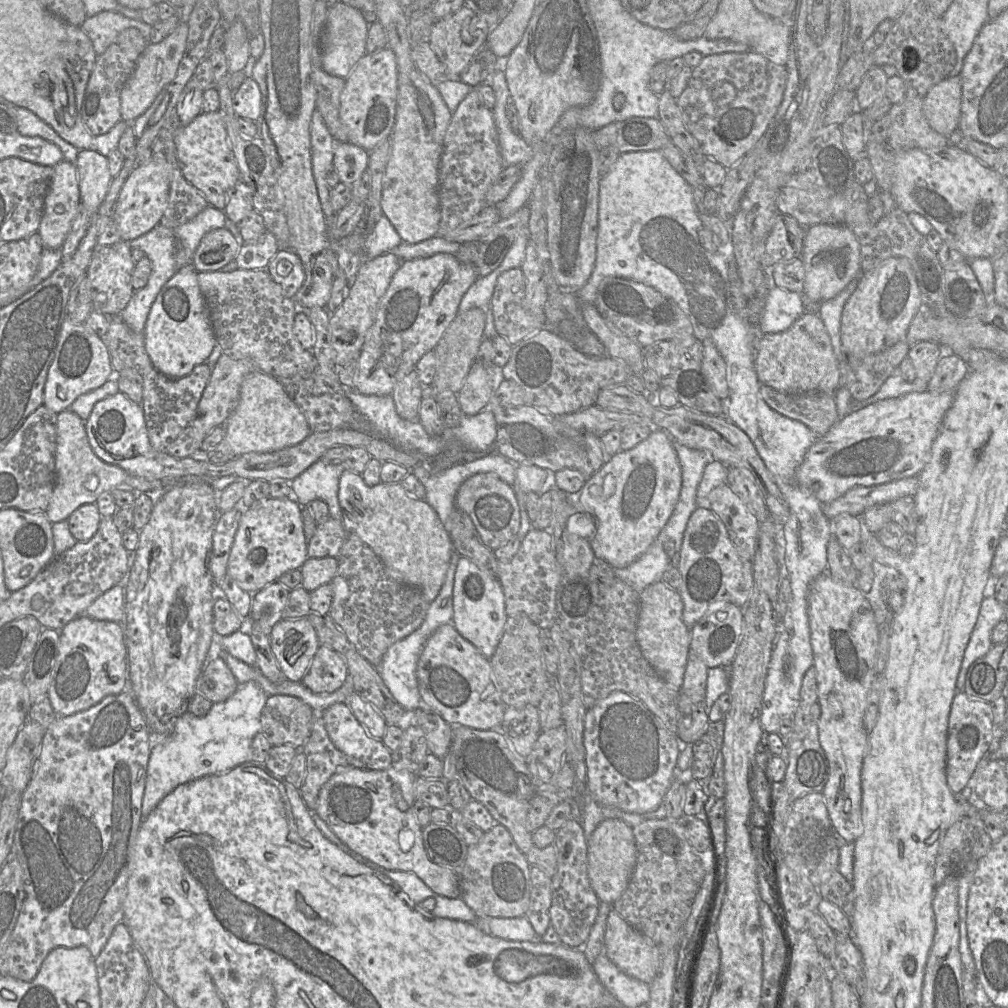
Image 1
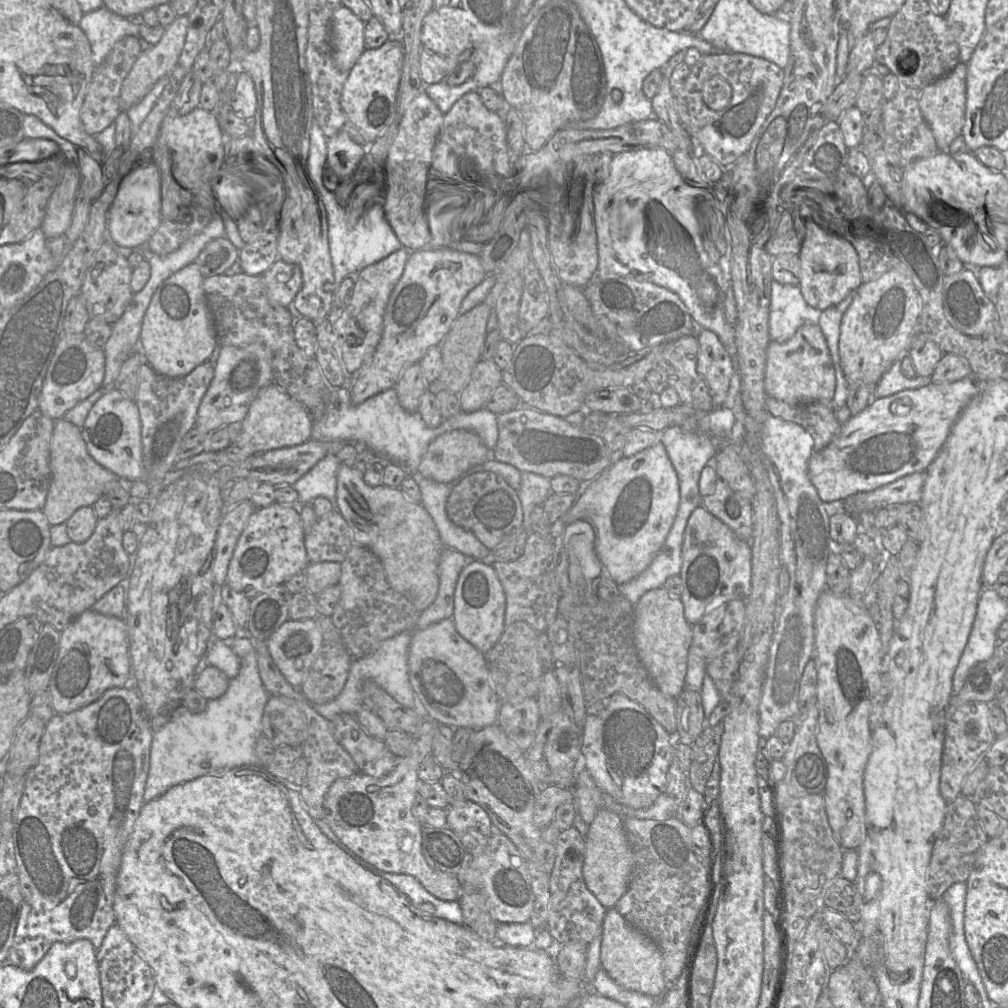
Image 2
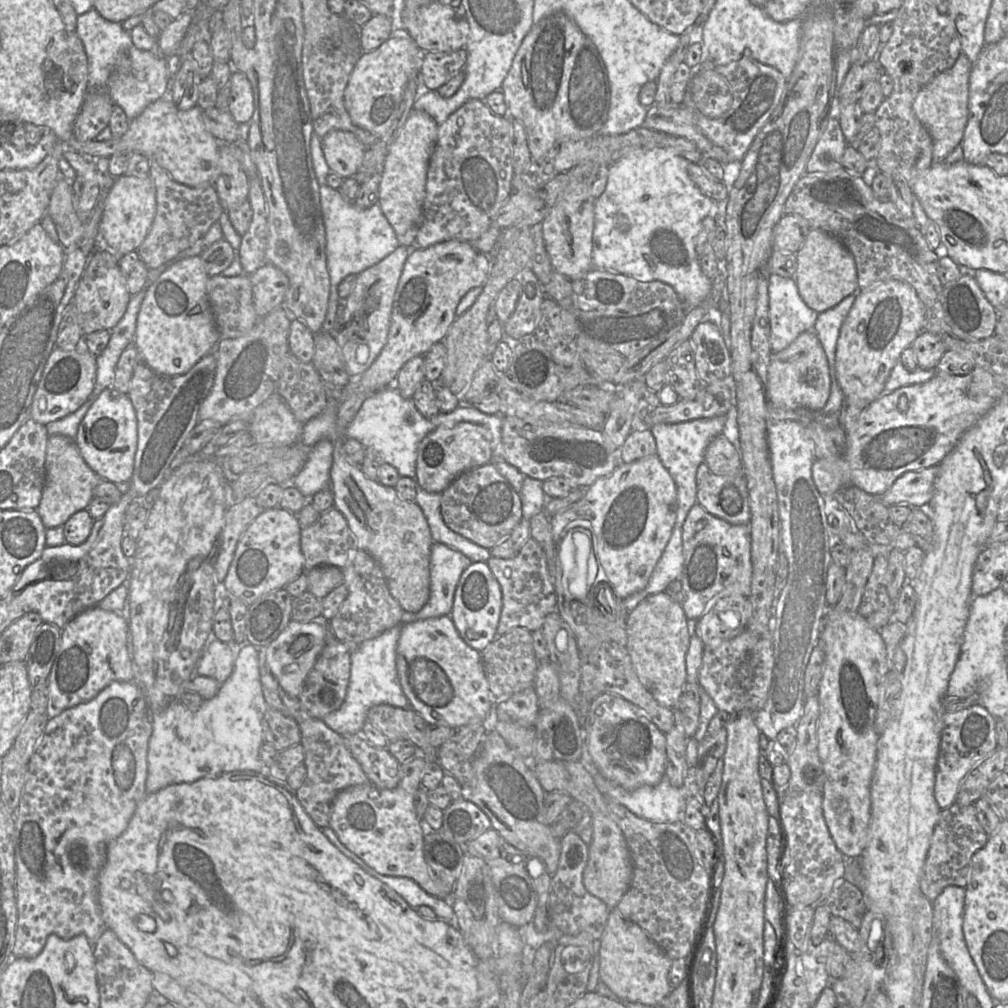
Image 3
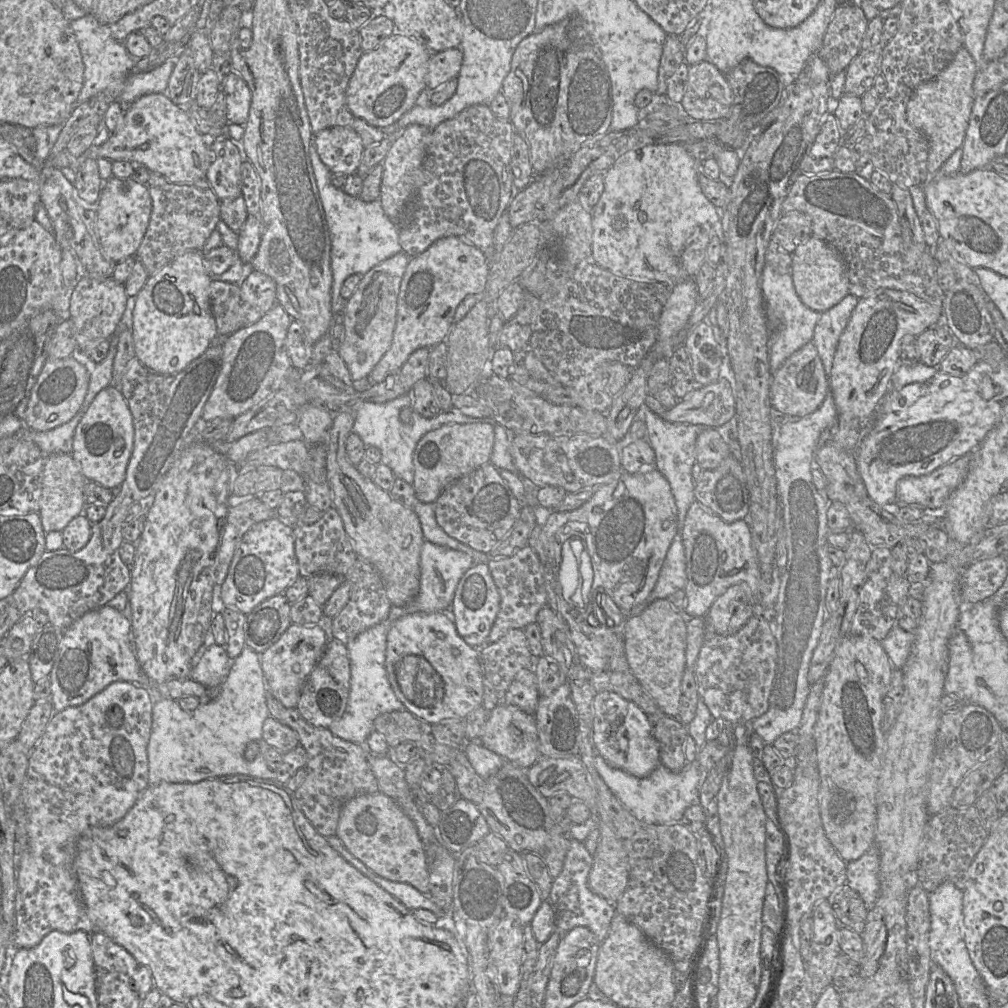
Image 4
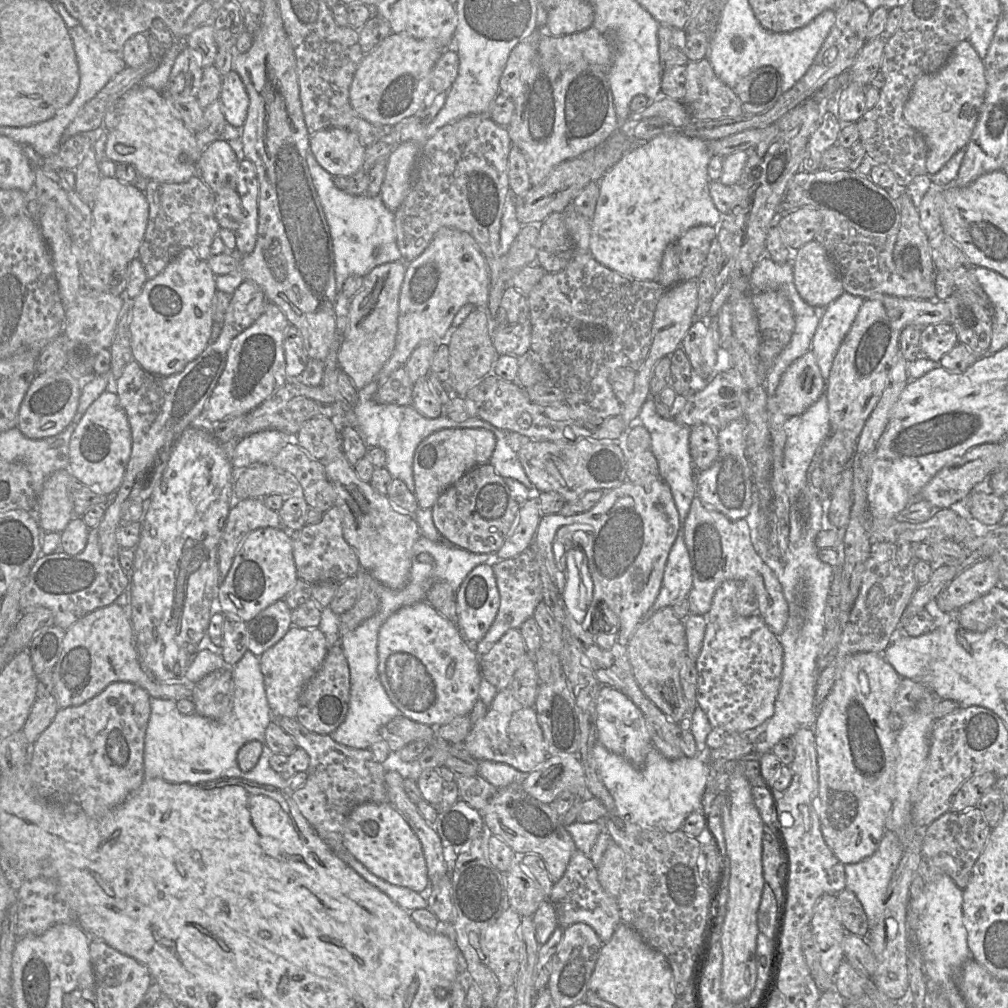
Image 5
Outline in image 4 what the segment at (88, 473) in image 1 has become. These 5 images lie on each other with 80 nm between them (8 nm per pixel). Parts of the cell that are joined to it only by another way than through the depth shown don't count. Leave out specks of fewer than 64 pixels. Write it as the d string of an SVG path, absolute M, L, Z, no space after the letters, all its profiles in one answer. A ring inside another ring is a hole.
M55 453L46 456L43 469L42 494L37 512L44 532L62 532L72 519L84 513L87 506L84 489L88 481L71 454Z

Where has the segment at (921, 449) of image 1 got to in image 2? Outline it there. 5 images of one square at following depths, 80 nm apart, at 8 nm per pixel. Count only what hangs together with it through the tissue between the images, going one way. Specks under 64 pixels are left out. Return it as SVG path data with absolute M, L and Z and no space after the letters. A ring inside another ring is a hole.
M970 374L963 379L950 382L950 383L933 383L930 382L928 385L916 389L907 389L897 392L893 395L872 399L864 410L858 414L851 416L848 421L841 425L840 433L837 437L830 442L825 448L813 451L809 462L808 462L808 475L811 483L815 487L819 498L823 503L830 503L834 501L843 501L847 497L857 492L868 492L875 490L883 485L889 484L903 476L915 473L923 472L927 469L930 463L933 461L943 444L945 443L951 428L961 412L968 405L968 403L980 393L984 388L984 384L989 381L984 381L974 374Z

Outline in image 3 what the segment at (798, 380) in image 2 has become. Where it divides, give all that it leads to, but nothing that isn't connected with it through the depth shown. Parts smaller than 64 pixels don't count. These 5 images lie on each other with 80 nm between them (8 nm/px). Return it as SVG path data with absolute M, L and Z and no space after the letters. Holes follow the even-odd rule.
M814 330L802 332L788 347L772 352L767 374L770 404L784 409L821 411L830 394L830 374L825 351Z

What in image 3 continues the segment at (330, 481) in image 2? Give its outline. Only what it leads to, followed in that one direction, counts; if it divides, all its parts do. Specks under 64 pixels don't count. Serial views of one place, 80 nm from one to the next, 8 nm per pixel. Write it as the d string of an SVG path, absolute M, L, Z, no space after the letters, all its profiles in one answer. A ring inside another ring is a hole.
M327 439L309 448L304 466L293 479L293 485L308 502L316 493L330 489L333 449L334 444Z

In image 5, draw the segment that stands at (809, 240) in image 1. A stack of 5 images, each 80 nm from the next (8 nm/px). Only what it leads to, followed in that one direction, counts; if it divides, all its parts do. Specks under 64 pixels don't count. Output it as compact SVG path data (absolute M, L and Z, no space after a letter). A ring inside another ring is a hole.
M812 240L799 249L789 248L788 261L793 263L796 290L807 304L826 308L844 292L835 263L817 240Z

